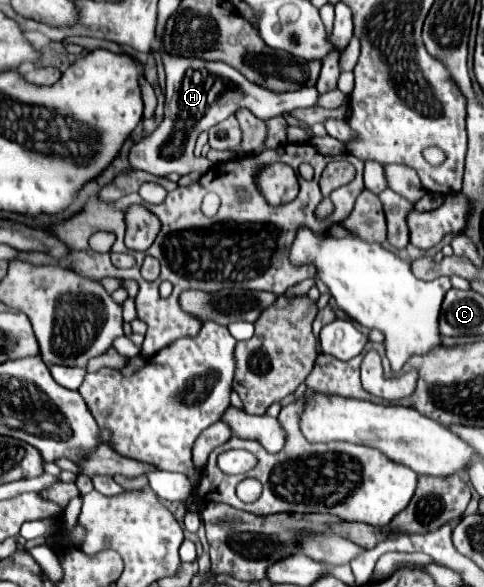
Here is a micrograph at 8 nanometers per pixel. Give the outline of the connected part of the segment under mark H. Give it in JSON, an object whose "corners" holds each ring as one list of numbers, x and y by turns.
{"corners":[[165,56,163,66,167,74,165,118,157,126,157,130,147,138,143,138,141,142,137,142,129,154,129,162,133,168,151,172,153,176,167,176,171,172,191,172,191,168,195,168,197,172,207,170,209,168,207,160,197,160,193,154,197,136,209,130,211,126,223,122,225,118,235,116,237,110,241,108,247,108,261,120,269,120,273,116,281,116,295,108,317,106,319,100,315,88,301,88,301,92,279,94,255,82,249,82,241,72,221,62]]}

